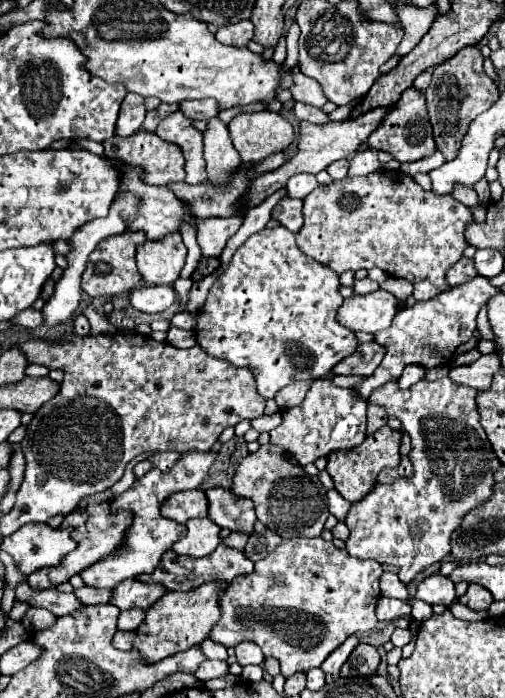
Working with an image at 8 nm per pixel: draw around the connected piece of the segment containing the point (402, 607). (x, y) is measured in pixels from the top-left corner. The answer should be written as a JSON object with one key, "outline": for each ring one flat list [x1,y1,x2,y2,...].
{"outline":[[388,597,378,599,378,607,376,607,378,621,394,621,398,617,408,617,410,613,412,613,412,605,406,601,396,601]]}

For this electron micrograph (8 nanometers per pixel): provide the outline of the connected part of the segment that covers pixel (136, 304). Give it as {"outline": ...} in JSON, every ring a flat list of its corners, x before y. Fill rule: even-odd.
{"outline":[[138,285,130,293,130,305,144,313,160,313,174,303,174,287,166,285]]}

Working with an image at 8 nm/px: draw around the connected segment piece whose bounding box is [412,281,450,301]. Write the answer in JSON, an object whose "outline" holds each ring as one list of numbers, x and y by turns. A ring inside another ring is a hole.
{"outline":[[420,281,414,285,412,295,416,297,416,301,428,301,428,299,434,299,436,295,440,295,442,291,448,291,448,289,450,289,448,283,446,283,446,289,438,289,438,287,430,287,430,283,426,283,426,281]]}

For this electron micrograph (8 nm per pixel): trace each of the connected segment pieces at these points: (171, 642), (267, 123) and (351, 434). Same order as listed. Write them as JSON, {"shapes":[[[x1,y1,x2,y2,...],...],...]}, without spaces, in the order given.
{"shapes":[[[206,583,198,587,198,591,188,593,164,593,150,611,146,611,146,619,136,629,134,649,140,653,142,663,158,663,170,655,176,655,180,651,186,651,194,645,200,645,206,637,210,627,218,621,218,599,222,591,214,587,214,583]],[[268,109,260,113,238,113,228,129,234,149,244,163,258,163,272,153,286,151,294,141,292,125]],[[316,379,306,395,306,399,298,407,290,407,282,411,282,425,270,431,270,443,276,443,284,447,294,459,304,467,308,463,314,463,318,457,328,457,332,451,340,449,352,449,358,447,366,439,366,401,358,399,352,389,340,389,330,383,330,379]]]}

